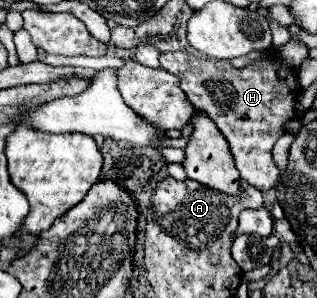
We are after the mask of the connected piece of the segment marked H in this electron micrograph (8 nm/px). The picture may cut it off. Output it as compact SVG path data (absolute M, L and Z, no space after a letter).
M188 52L160 54L160 66L180 78L180 88L194 108L206 112L224 134L240 180L260 192L268 192L280 174L270 152L278 136L284 134L284 124L292 118L300 92L296 72L284 62L270 58L254 62L248 68L232 68L228 60L202 60Z

